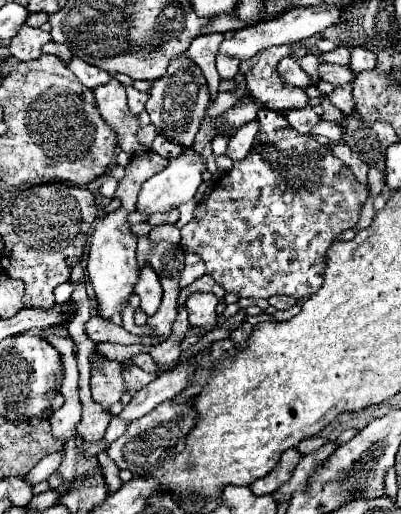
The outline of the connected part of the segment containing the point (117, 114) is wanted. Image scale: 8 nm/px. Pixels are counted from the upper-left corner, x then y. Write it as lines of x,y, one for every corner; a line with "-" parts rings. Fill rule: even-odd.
112,77
106,85
94,87
92,93
94,93
96,109
98,109
100,117
116,133
118,147
128,155
148,151
148,147
144,147
136,141
136,133
138,133
140,125
138,125
138,117
132,115
126,105
124,85

